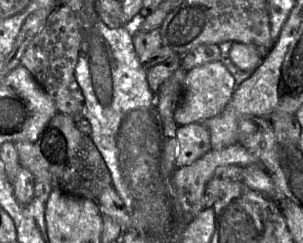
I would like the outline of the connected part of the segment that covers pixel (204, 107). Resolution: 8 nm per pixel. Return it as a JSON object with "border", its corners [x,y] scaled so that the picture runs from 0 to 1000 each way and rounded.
{"border":[[[733,251],[693,255],[620,288],[607,329],[601,412],[574,469],[581,506],[591,519],[667,506],[710,481],[762,416],[779,362],[772,317]]]}

